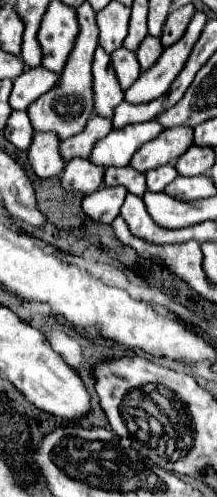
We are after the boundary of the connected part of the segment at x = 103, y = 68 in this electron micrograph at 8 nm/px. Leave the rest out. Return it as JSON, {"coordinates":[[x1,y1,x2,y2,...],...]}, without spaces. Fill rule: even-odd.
{"coordinates":[[101,46,95,50,93,60,93,92,95,92,95,112,99,116,111,118,113,110,123,102,123,90,109,62,109,54,105,54]]}

